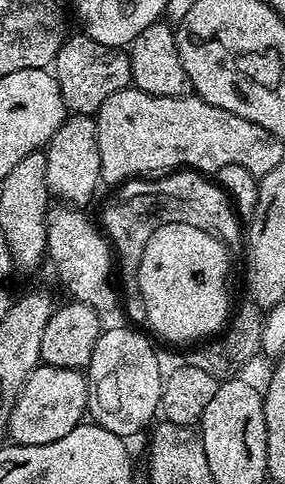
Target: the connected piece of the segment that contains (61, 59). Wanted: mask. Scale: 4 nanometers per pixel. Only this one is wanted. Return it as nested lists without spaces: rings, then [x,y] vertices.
[[[86,35],[68,36],[57,51],[53,62],[53,72],[61,89],[61,99],[65,99],[72,114],[99,112],[101,103],[117,91],[131,85],[131,58],[123,49],[114,49],[105,43],[97,43]]]

